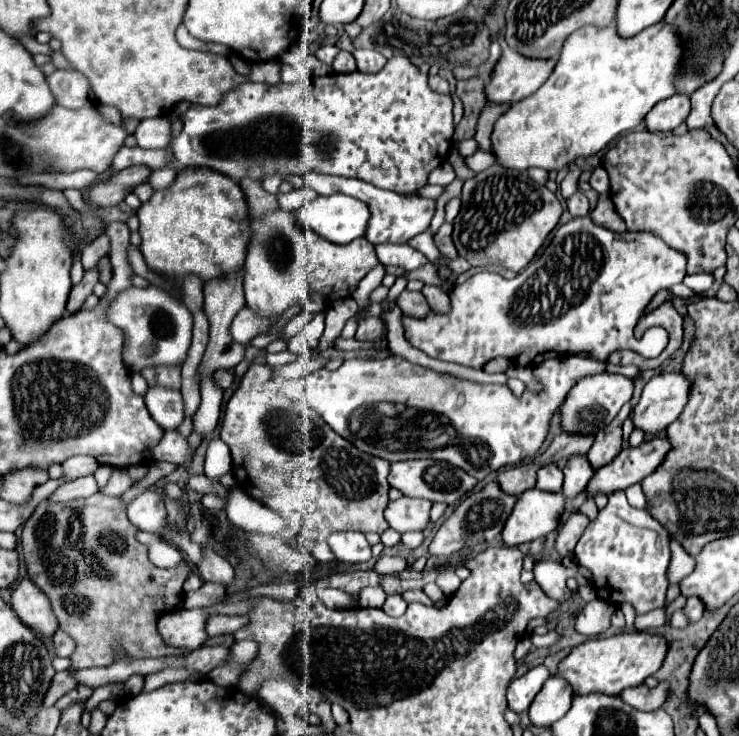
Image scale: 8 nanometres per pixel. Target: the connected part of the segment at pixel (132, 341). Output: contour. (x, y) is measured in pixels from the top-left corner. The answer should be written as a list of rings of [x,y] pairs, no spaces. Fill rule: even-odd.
[[[156,286],[128,288],[108,308],[108,320],[112,320],[124,332],[124,364],[130,372],[142,372],[156,366],[182,368],[192,342],[192,312],[166,290]]]

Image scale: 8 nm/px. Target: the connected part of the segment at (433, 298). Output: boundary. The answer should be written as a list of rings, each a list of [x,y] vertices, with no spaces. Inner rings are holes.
[[[424,286],[422,294],[432,310],[448,310],[448,294],[438,286]]]

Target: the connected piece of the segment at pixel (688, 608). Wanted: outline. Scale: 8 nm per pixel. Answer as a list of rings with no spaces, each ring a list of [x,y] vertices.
[[[688,598],[682,610],[684,610],[684,614],[686,614],[686,618],[688,618],[690,624],[698,622],[702,618],[702,614],[704,614],[704,606],[700,606],[698,598]]]

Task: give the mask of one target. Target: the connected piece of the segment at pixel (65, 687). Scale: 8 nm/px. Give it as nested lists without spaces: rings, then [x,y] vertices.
[[[68,670],[66,672],[56,672],[56,676],[52,678],[52,684],[50,684],[48,692],[46,692],[46,698],[42,700],[42,706],[54,706],[54,702],[62,694],[66,694],[68,690],[72,690],[74,686],[76,686],[76,680],[70,678],[70,672]]]

